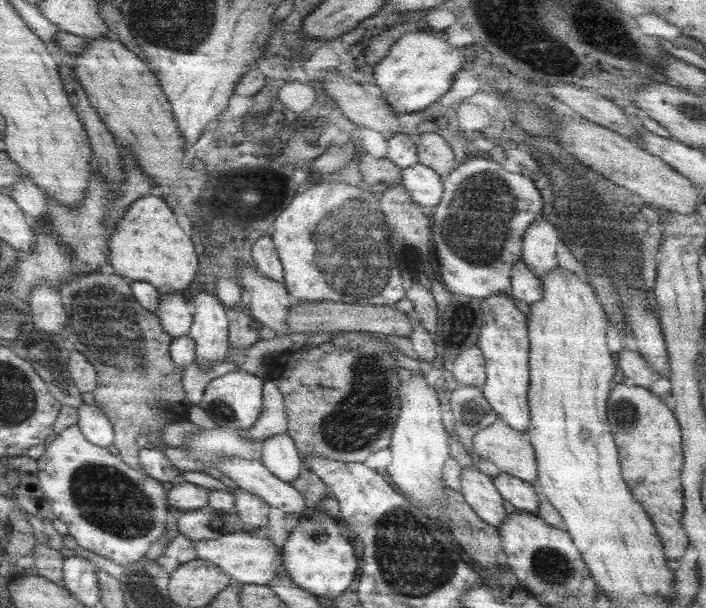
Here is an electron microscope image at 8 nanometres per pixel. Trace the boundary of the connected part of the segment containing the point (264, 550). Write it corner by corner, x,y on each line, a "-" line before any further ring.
243,530
223,534
221,538
215,538
215,540
195,542
197,558
219,566
221,572
227,574
235,586
269,586
271,588
273,580
281,580
281,576
277,574
277,554
279,552
281,550
271,540
259,538
257,534
249,534

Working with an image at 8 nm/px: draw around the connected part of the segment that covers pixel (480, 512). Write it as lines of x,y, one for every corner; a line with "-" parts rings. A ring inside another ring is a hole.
477,466
461,472
461,496
471,506
471,510
489,526
499,528
507,518
503,510
503,498
493,484
493,478
481,474

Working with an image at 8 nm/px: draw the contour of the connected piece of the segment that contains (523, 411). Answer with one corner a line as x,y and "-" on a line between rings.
507,294
489,296
481,300
481,330
477,338
477,348
485,358
485,384
481,386
483,398
495,412
499,422
511,426
513,430
525,434
529,428
529,338
527,338
527,318
513,306

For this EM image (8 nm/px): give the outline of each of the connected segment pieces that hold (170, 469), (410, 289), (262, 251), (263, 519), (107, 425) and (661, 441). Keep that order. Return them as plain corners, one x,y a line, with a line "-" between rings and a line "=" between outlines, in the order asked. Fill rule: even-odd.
141,448
139,452
139,466
143,468
143,472
155,480
161,482
163,486
171,486
171,482
183,480
181,472
165,458
165,454
159,448
=
411,282
411,286
407,286
405,298
413,304
413,314
417,316
419,326
431,336
437,328
437,306
431,298
431,292
427,292
419,282
=
263,236
259,238
253,248
251,248
251,258
253,258
253,264
255,264
255,270
263,276
263,278
269,278
269,280
275,280
275,282
283,282
283,266
281,266
281,260
277,256
277,250
275,250
275,244
271,240
271,236
=
235,490
233,516
237,516
245,528
263,528
269,518
269,506
251,494
=
85,404
77,412
79,418
75,426
81,430
83,438
97,448
109,450
109,446
113,446
113,426
109,418
99,408
85,406
=
615,384
607,398
607,422
613,434
615,446
619,450
621,476
627,482
633,498
649,514
657,536
663,544
667,560
679,560
689,538
681,526
683,516
683,492
679,488
679,468
681,468
681,428
675,414
653,396
649,390
639,386

